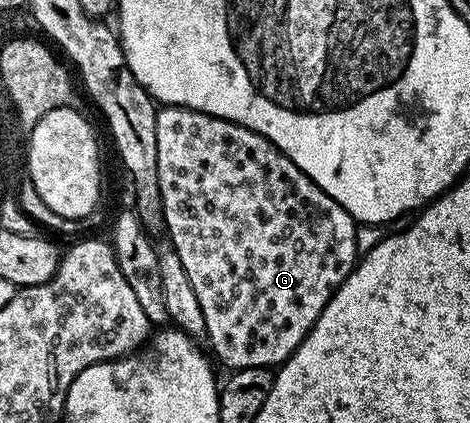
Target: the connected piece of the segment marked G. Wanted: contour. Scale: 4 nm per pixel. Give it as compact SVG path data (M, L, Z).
M180 105L162 106L156 112L155 118L157 119L157 179L163 204L165 233L171 236L170 248L174 249L175 254L181 259L181 267L185 267L185 275L189 275L189 283L193 283L197 303L201 303L207 328L206 340L211 340L216 355L225 364L231 365L232 370L266 369L282 365L290 357L291 352L307 338L308 331L317 323L329 299L357 264L355 218L350 217L329 195L325 195L325 191L321 191L321 187L317 187L317 183L313 183L309 175L301 172L273 142L259 133L220 117L183 109Z

